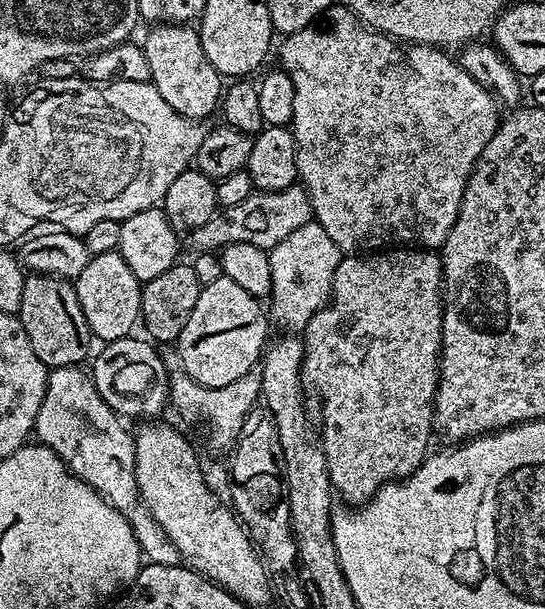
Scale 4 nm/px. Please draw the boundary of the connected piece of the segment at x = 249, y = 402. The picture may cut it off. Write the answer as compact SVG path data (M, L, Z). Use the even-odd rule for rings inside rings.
M259 361L251 367L247 374L240 375L235 382L228 383L220 388L205 388L196 383L181 369L171 370L168 375L168 401L169 404L188 419L206 419L214 425L208 441L209 451L216 457L227 458L231 455L242 425L251 410L259 402L263 387L263 365Z

